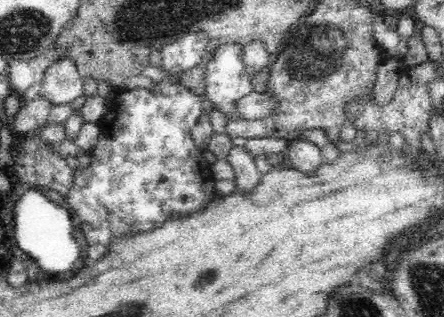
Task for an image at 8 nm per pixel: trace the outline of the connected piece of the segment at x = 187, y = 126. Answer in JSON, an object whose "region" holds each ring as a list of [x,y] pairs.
{"region":[[[191,31],[165,43],[160,48],[161,70],[163,82],[153,82],[151,88],[135,87],[120,90],[114,105],[100,118],[97,144],[93,145],[87,166],[79,166],[73,172],[73,184],[63,196],[69,206],[73,206],[75,214],[83,226],[83,234],[87,240],[87,256],[97,260],[101,252],[105,252],[105,244],[109,244],[109,236],[117,236],[117,232],[141,232],[141,228],[157,228],[161,220],[165,222],[173,214],[189,214],[209,204],[215,196],[215,180],[212,172],[212,159],[200,150],[192,137],[192,128],[197,124],[203,112],[203,98],[189,87],[179,82],[171,82],[169,78],[181,77],[190,68],[202,61],[209,42],[207,31]]]}

